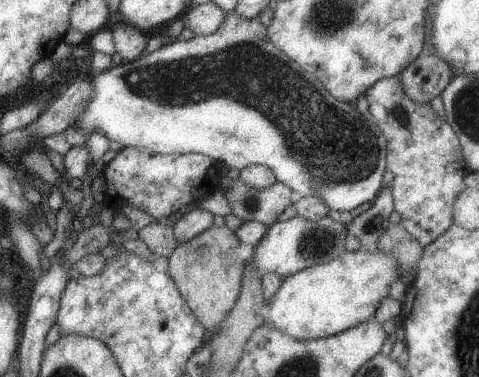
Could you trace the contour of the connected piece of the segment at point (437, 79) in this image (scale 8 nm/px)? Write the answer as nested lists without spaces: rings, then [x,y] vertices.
[[[422,52],[414,63],[411,63],[404,71],[398,74],[403,85],[405,94],[411,97],[415,103],[431,103],[431,101],[441,95],[445,87],[451,83],[455,73],[451,67],[439,56]]]

